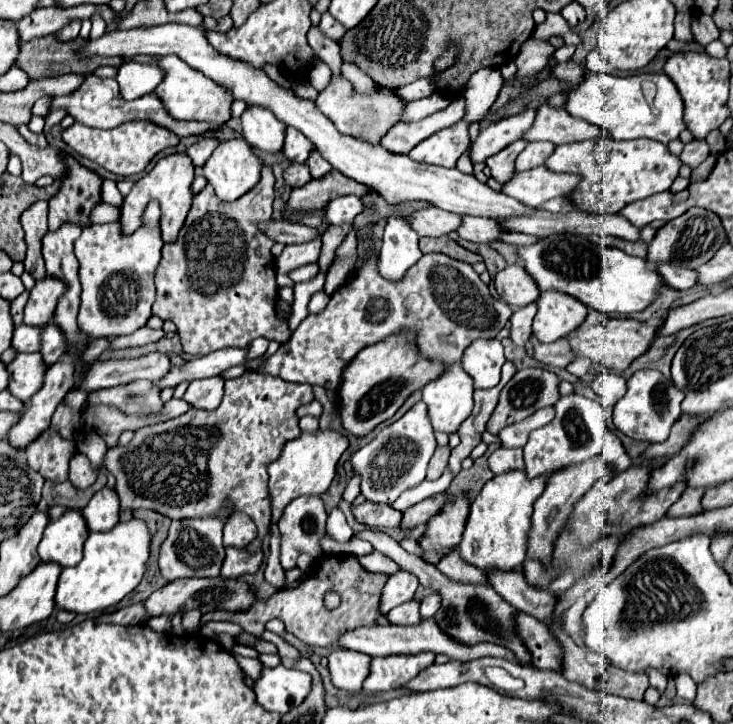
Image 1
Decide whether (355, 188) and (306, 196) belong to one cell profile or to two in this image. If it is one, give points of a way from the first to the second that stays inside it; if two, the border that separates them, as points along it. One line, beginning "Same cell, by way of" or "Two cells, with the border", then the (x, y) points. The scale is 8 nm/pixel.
Same cell, by way of (330, 186)

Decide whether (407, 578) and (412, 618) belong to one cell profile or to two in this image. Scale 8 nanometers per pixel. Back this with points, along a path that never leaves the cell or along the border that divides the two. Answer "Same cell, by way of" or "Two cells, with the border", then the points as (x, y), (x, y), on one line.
Two cells, with the border (385, 615), (389, 613), (391, 609), (394, 609), (395, 607), (398, 607), (399, 605), (406, 603), (407, 601), (414, 600)

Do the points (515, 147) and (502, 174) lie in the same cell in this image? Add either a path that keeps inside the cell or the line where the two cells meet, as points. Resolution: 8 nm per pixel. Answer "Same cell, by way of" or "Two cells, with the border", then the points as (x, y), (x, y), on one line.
Same cell, by way of (509, 159)

